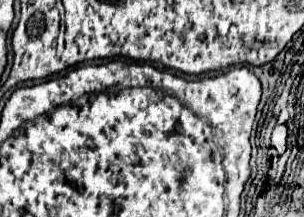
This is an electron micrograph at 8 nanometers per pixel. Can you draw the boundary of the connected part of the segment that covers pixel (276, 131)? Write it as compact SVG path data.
M277 124L273 128L273 134L271 134L271 146L277 150L277 154L285 152L285 138L287 138L287 126L285 124Z

